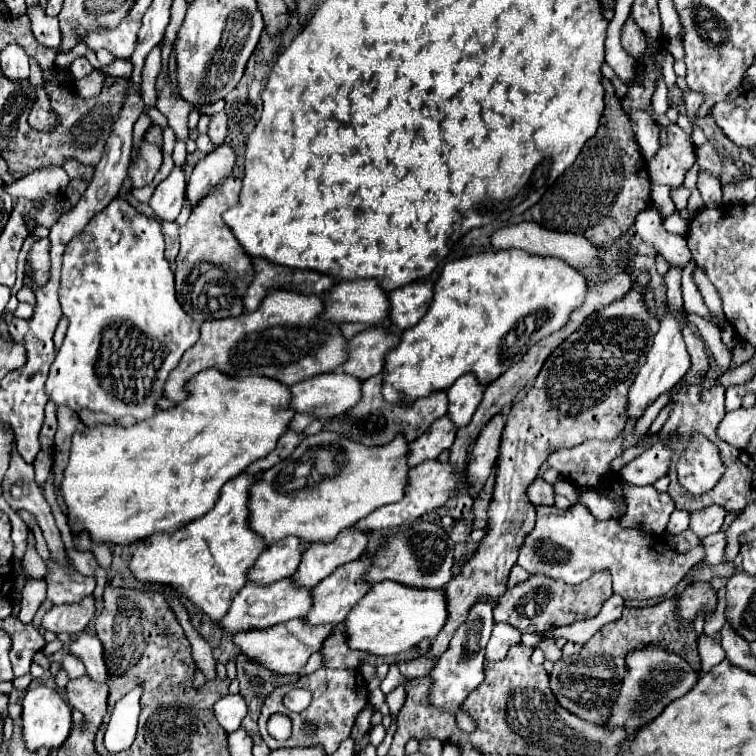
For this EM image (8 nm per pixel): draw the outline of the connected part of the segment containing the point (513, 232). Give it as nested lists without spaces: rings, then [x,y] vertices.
[[[521,222],[521,224],[515,224],[515,226],[507,226],[507,228],[501,228],[493,234],[491,238],[491,244],[499,250],[507,250],[507,248],[521,248],[529,254],[539,254],[539,256],[555,256],[555,258],[561,258],[565,262],[569,262],[573,268],[579,268],[583,270],[585,278],[587,280],[597,280],[601,276],[601,268],[597,264],[597,248],[587,242],[583,236],[577,236],[577,234],[565,234],[565,232],[553,232],[553,230],[547,230],[547,228],[541,228],[539,224],[529,224],[529,222]]]

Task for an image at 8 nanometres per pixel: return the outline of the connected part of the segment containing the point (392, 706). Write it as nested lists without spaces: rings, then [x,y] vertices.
[[[397,686],[393,692],[387,694],[387,706],[389,706],[389,712],[391,712],[391,720],[397,718],[397,712],[401,710],[401,706],[405,704],[405,686]]]

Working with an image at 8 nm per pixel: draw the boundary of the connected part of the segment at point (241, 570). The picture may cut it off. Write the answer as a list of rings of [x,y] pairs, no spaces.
[[[249,474],[235,476],[221,488],[219,500],[205,516],[189,522],[177,532],[153,534],[149,540],[141,540],[129,560],[133,578],[143,584],[171,586],[213,620],[221,620],[233,596],[245,586],[249,564],[265,550],[261,548],[261,540],[249,532],[249,524],[245,524],[245,500],[253,480],[255,476]]]

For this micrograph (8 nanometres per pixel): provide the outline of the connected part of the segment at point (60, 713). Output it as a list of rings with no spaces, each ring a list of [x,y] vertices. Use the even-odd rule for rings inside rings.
[[[37,686],[33,690],[27,690],[21,706],[23,706],[21,718],[23,718],[25,748],[31,752],[37,752],[39,748],[47,748],[49,752],[61,748],[61,744],[67,740],[73,728],[73,718],[71,718],[71,706],[57,694],[57,690],[47,686]]]

